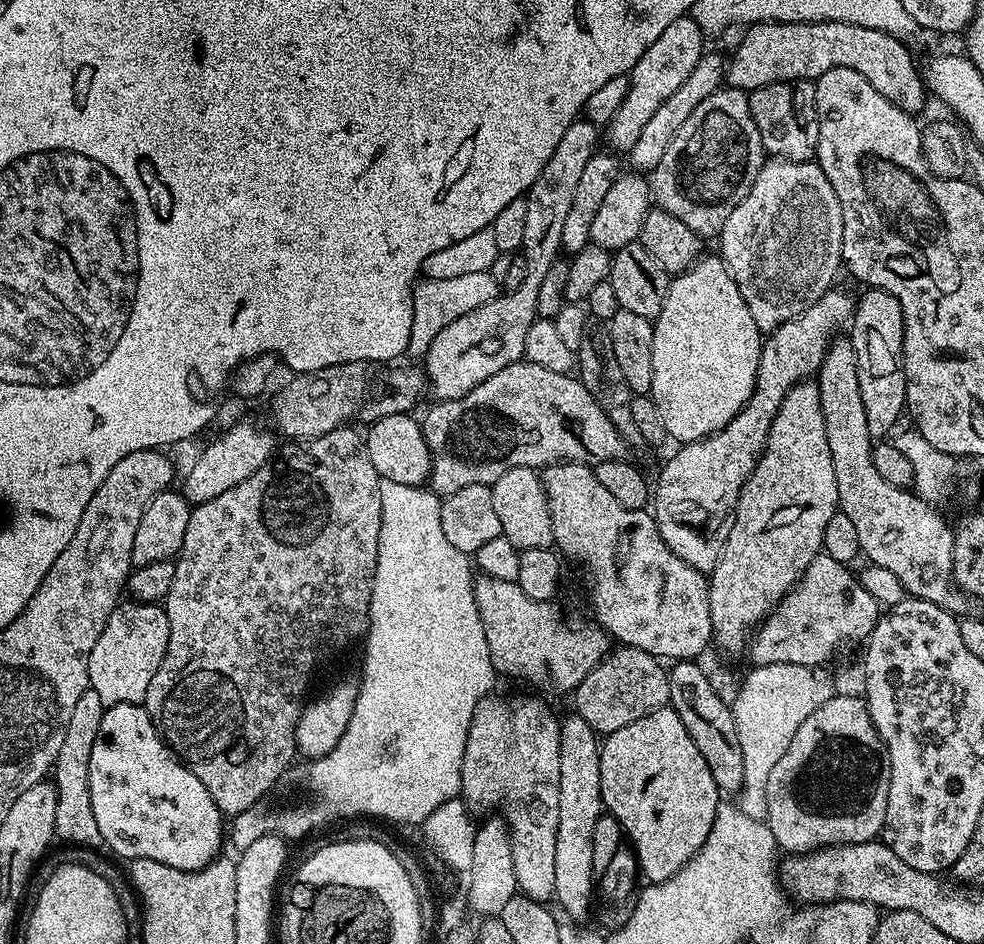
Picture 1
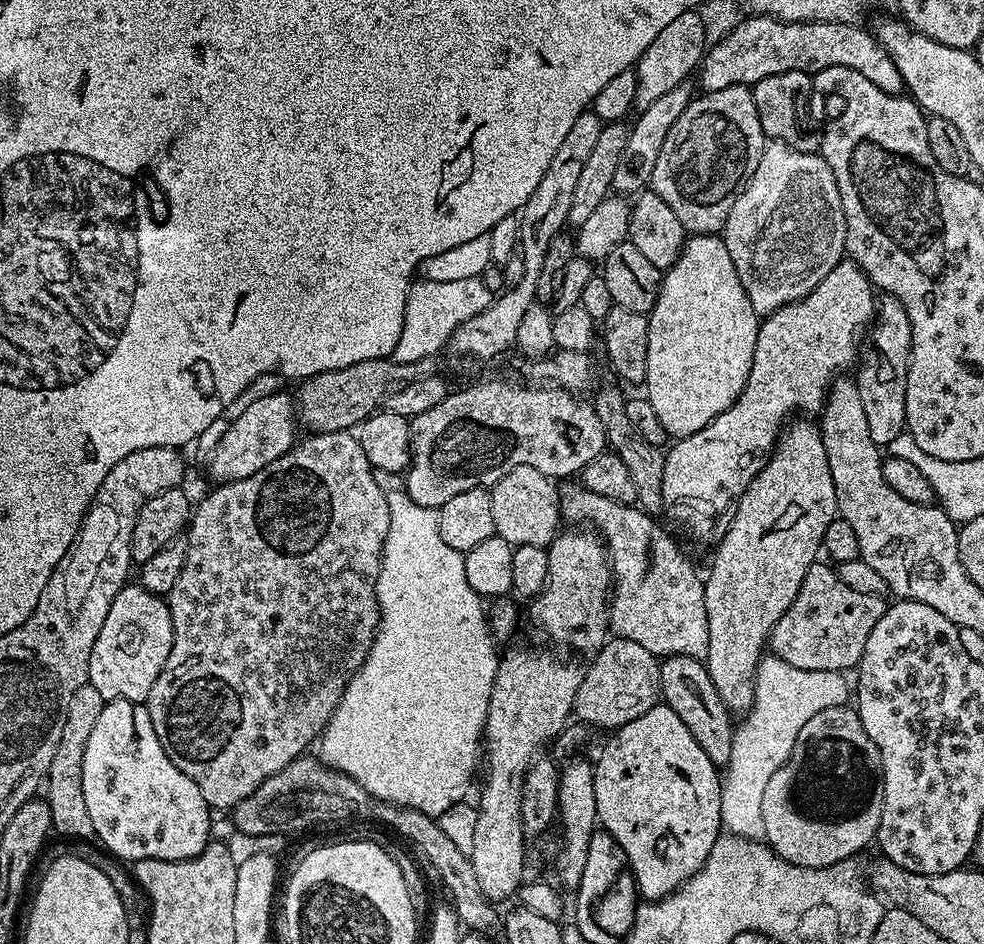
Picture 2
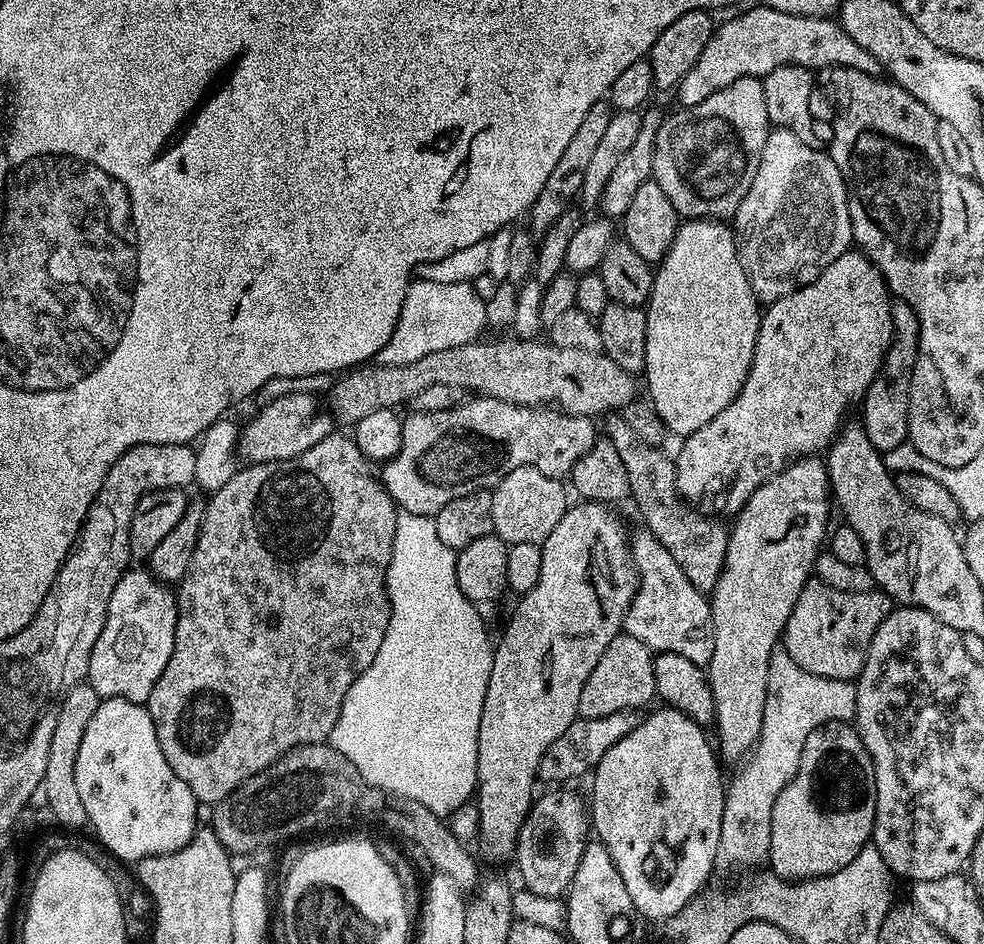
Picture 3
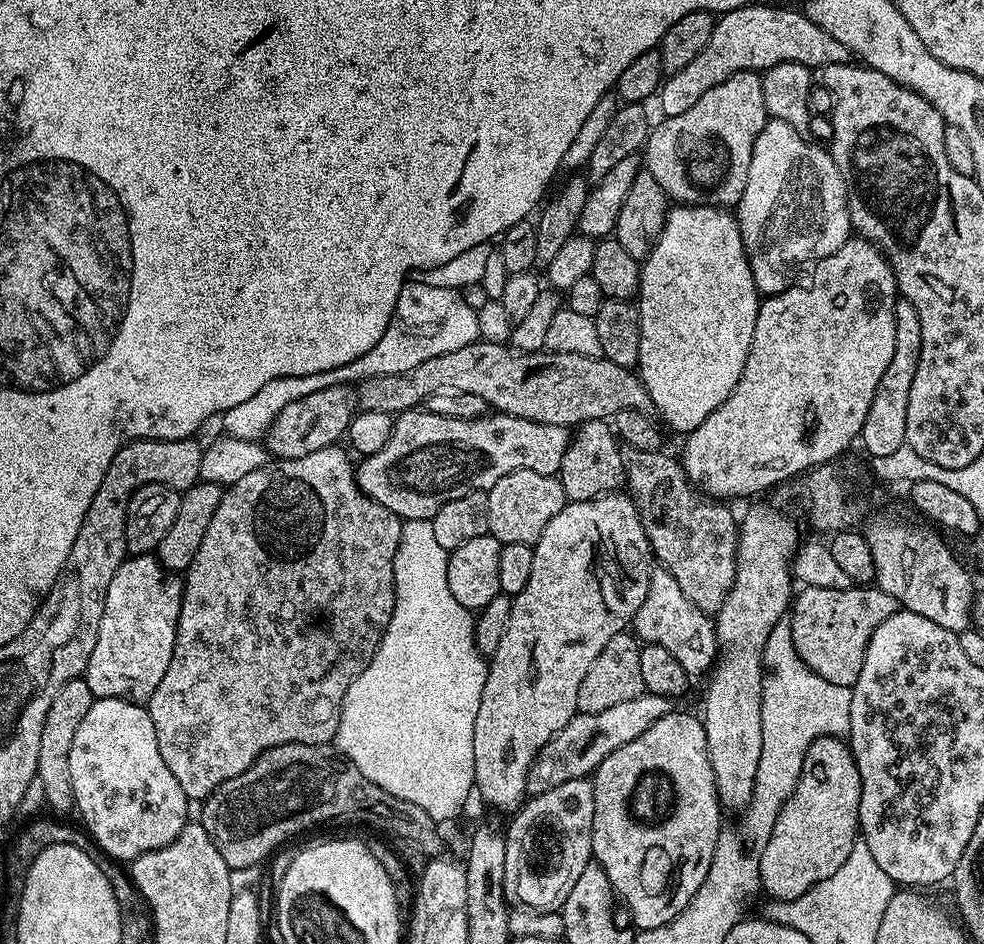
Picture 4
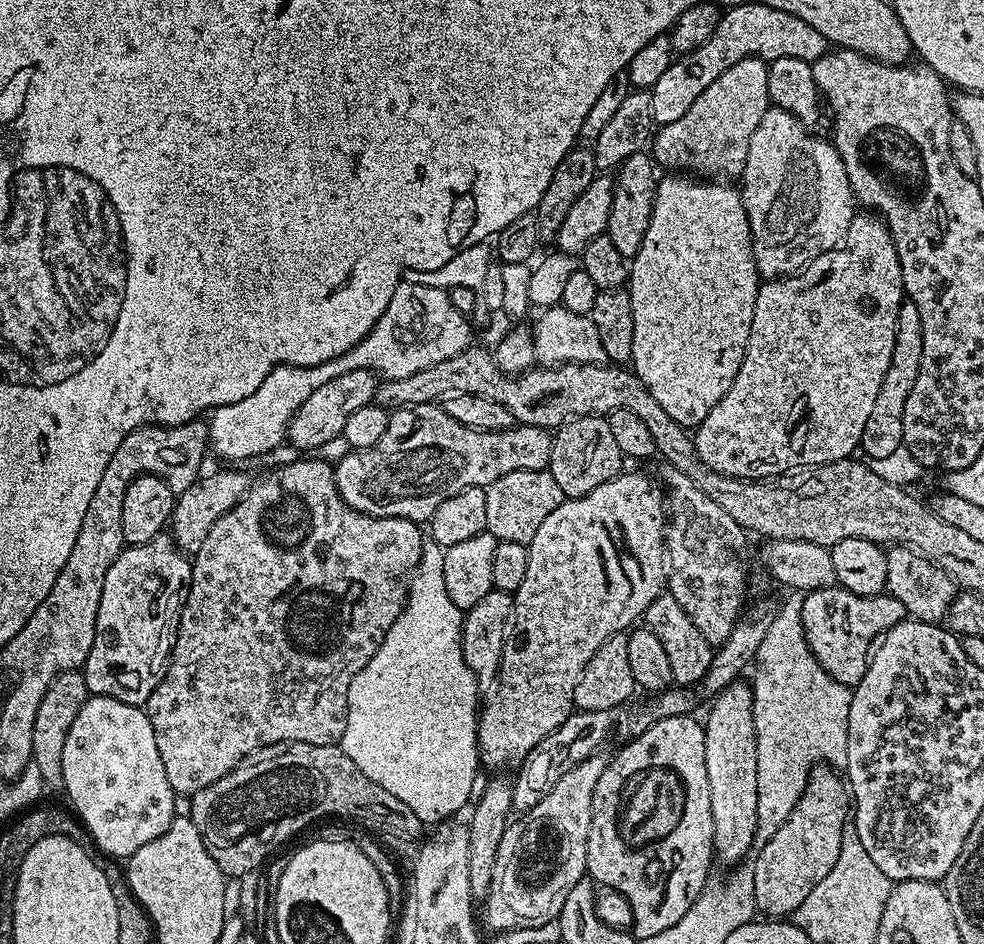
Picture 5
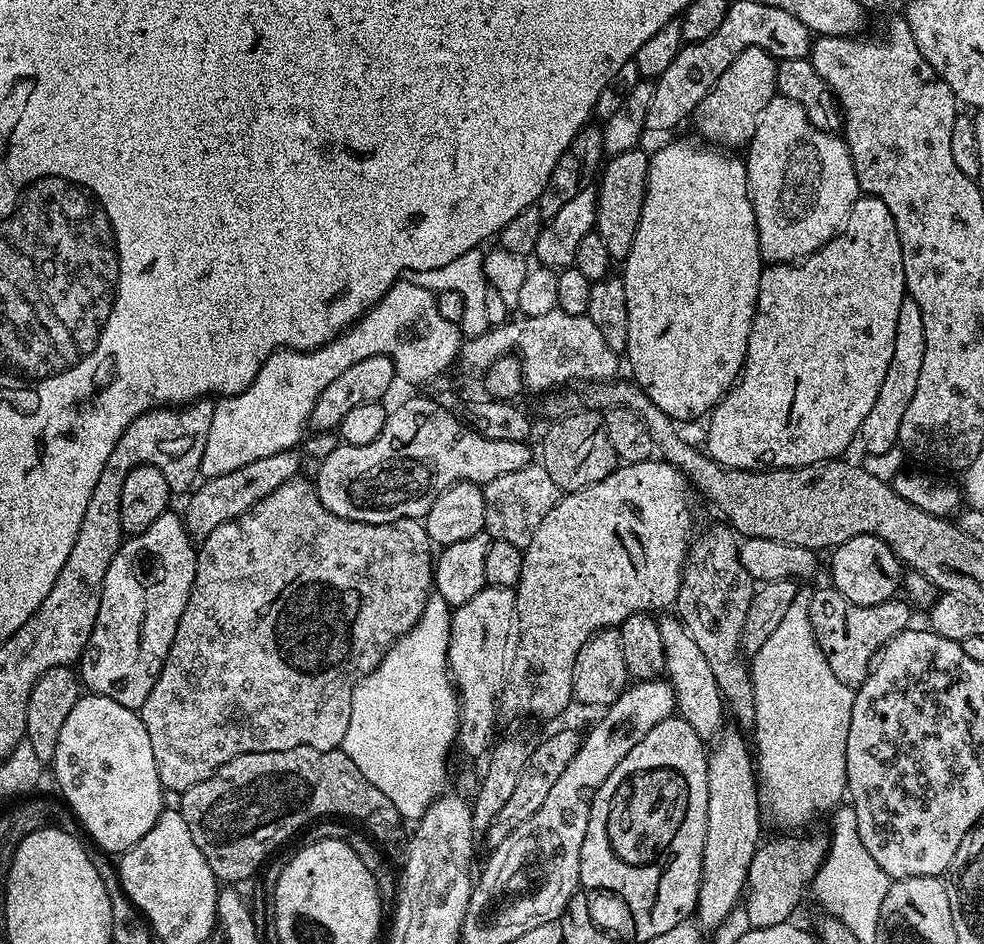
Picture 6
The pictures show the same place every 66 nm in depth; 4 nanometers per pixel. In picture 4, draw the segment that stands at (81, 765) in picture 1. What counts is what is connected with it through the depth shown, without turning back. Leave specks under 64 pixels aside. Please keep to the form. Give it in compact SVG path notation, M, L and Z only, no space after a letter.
M77 678L75 680L71 680L70 682L66 682L62 686L62 690L58 690L58 694L54 694L54 702L50 702L50 710L46 714L46 722L42 726L42 738L39 739L38 745L38 770L36 771L36 779L42 782L42 794L44 795L44 803L50 809L53 808L53 813L56 814L64 814L60 812L72 812L74 808L74 786L70 786L70 745L74 742L74 730L78 730L78 722L82 722L82 718L86 718L86 710L90 710L90 706L93 702L92 691L90 690L90 686L88 685L87 679Z

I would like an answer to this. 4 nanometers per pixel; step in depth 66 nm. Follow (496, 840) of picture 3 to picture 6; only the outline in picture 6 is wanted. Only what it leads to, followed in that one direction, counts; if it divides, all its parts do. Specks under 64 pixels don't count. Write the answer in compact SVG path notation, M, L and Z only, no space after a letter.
M653 458L637 464L624 464L617 467L616 471L606 478L602 478L602 482L594 482L594 486L586 486L577 492L561 495L554 510L550 510L550 514L546 514L546 518L542 518L542 526L538 526L538 530L534 530L534 538L530 542L530 546L524 549L522 578L516 583L514 589L516 594L514 620L518 625L518 635L514 640L514 651L511 653L504 678L503 711L505 708L506 711L513 712L516 716L537 716L540 720L552 720L555 716L562 715L567 710L568 703L571 705L574 700L572 671L576 669L576 659L584 643L595 632L599 632L601 628L615 628L635 612L651 613L656 610L652 608L668 610L675 605L676 595L680 589L680 573L684 570L684 562L690 547L690 537L693 535L692 508L688 505L688 490L690 492L689 480L675 466L663 458Z

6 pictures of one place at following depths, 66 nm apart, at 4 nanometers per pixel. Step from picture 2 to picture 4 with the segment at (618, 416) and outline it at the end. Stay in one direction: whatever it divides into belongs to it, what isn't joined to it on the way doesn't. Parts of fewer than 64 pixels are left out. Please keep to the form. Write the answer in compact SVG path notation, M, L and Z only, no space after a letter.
M625 447L624 478L627 491L636 503L644 533L648 535L648 547L651 555L656 556L659 567L667 570L678 582L682 594L698 606L698 610L715 614L719 612L722 602L726 602L726 594L730 594L730 586L734 586L736 573L736 538L738 535L737 517L732 517L732 512L727 503L721 502L711 496L704 495L696 485L688 480L684 473L683 463L672 456L667 456L667 451L651 452Z

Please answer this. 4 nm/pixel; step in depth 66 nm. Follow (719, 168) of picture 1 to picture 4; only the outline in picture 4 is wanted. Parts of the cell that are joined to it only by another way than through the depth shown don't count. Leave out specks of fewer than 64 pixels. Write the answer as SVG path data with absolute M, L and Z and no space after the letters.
M739 72L726 82L718 82L690 110L683 114L664 116L661 124L651 129L648 141L642 149L642 164L658 181L658 186L668 195L669 201L681 204L710 204L713 206L735 206L742 198L742 190L746 190L746 174L750 174L750 158L754 154L754 142L758 134L768 123L770 117L764 109L762 98L761 73Z

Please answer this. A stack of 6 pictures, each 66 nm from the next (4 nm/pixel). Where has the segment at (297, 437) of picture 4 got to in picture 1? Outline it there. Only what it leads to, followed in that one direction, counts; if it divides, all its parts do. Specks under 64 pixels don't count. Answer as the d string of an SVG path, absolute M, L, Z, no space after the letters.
M236 424L229 432L222 433L213 444L206 445L201 450L200 457L193 462L192 469L184 476L182 491L188 503L195 506L210 502L210 498L218 498L218 494L238 486L238 482L246 482L246 478L250 478L254 470L273 459L277 451L277 437L265 428L260 424Z

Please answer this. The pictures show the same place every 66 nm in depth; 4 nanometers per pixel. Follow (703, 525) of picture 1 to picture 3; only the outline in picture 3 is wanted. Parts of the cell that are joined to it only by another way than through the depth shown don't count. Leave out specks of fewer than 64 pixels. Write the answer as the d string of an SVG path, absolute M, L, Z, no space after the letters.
M859 250L843 252L841 256L834 258L834 262L830 262L830 266L824 268L822 274L818 274L818 278L814 278L814 282L786 294L786 298L778 298L774 303L767 305L760 317L754 358L750 362L750 370L746 374L746 382L742 386L742 390L738 390L734 402L730 402L730 406L726 406L726 410L722 410L722 414L718 414L710 422L706 422L706 426L702 426L702 430L694 430L694 434L683 437L681 444L684 445L681 446L680 453L675 453L676 488L680 492L680 498L687 500L693 508L705 514L711 514L716 518L725 518L724 516L732 518L742 510L742 506L748 501L750 494L754 494L754 490L758 490L758 486L762 486L771 476L781 472L785 464L793 458L823 453L828 445L836 439L837 432L845 423L844 415L847 414L848 407L855 400L856 403L863 401L864 394L873 380L881 375L884 356L888 352L888 343L891 340L892 300L888 283L882 278L880 271L869 262L867 256Z

